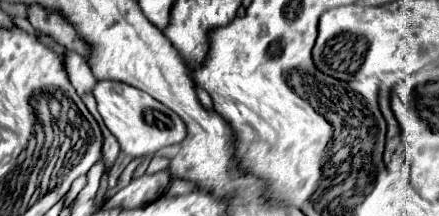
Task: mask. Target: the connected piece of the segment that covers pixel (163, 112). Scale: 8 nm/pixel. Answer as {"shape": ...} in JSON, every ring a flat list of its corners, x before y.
{"shape":[[101,80,95,84,93,94,97,100,97,110,99,110,105,126,117,138,121,150,133,158,157,152,171,144,179,144,185,138,185,124,175,112,171,112,167,106,159,104,149,94,145,94,129,84]]}

